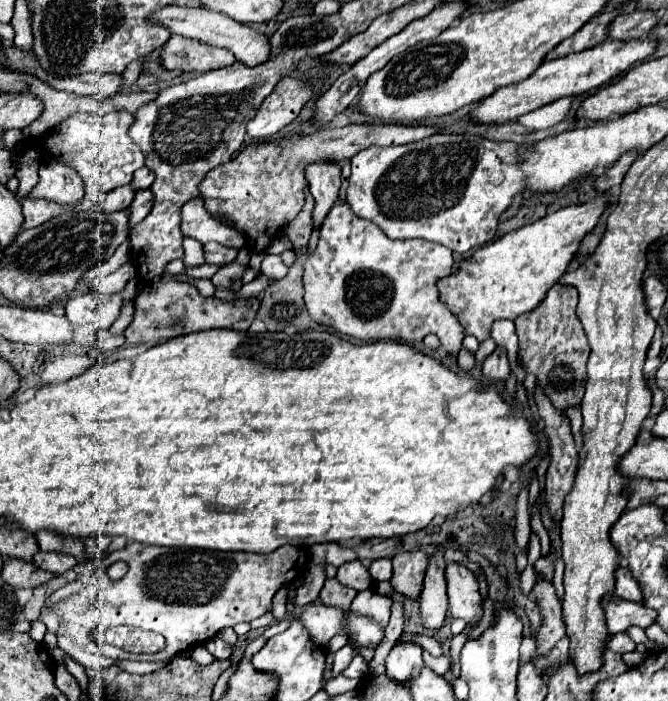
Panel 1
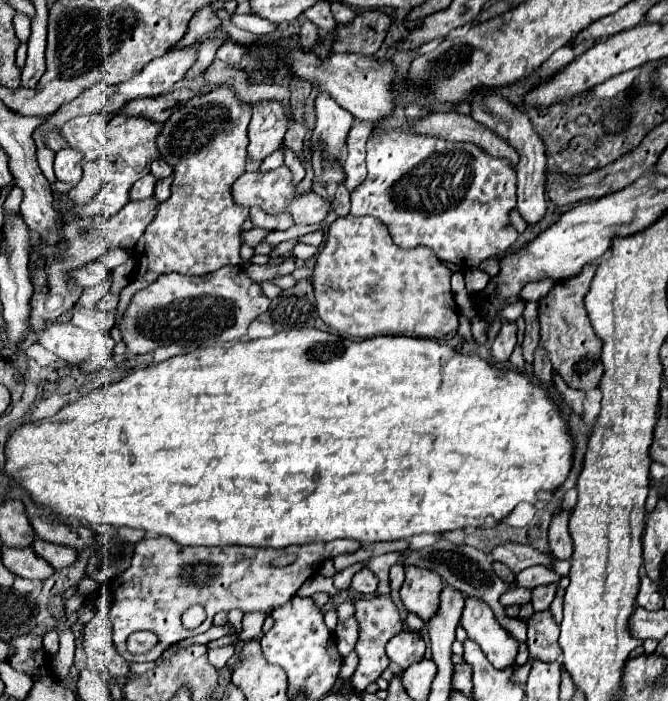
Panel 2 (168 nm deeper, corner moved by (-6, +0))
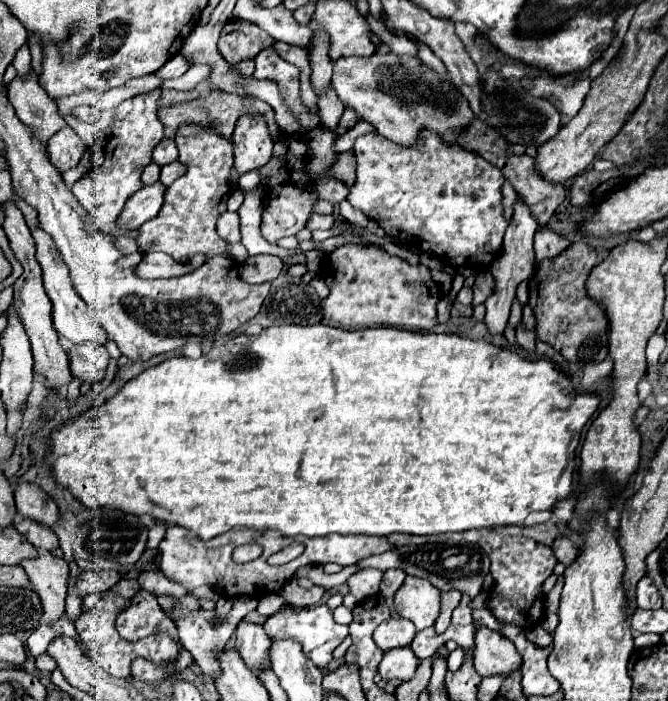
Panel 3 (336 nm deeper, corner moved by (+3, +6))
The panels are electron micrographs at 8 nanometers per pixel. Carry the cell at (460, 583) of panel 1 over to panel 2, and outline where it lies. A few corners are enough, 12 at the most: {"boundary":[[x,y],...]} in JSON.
{"boundary":[[465,596],[461,626],[495,668],[515,662],[519,642],[487,604]]}

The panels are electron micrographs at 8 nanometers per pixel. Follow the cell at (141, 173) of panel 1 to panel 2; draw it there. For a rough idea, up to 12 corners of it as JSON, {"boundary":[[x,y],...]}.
{"boundary":[[163,160],[151,164],[155,178],[171,176],[171,166]]}

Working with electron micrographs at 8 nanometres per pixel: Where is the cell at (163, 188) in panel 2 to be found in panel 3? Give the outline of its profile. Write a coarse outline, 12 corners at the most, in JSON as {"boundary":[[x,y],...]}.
{"boundary":[[182,162],[166,164],[160,182],[170,186],[186,172]]}

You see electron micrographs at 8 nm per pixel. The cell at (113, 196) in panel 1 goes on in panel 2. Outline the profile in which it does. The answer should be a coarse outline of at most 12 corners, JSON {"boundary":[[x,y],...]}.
{"boundary":[[151,174],[137,180],[129,200],[145,200],[153,194],[155,178]]}

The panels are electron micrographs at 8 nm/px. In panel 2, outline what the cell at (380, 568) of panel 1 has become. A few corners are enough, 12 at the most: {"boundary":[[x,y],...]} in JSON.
{"boundary":[[395,564],[389,572],[391,590],[399,590],[405,572],[403,564]]}

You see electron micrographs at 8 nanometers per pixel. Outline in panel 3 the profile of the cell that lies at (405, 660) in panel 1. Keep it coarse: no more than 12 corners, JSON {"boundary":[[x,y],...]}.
{"boundary":[[388,618],[374,630],[384,650],[408,646],[416,630],[410,620]]}

